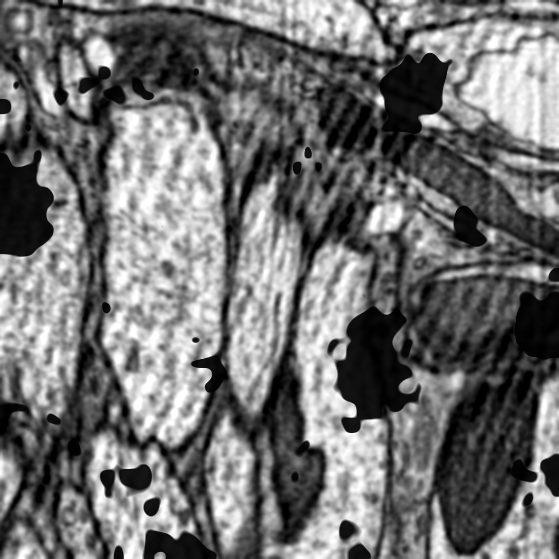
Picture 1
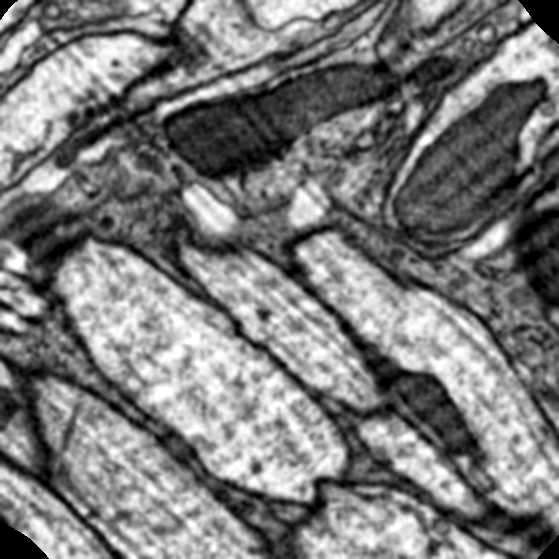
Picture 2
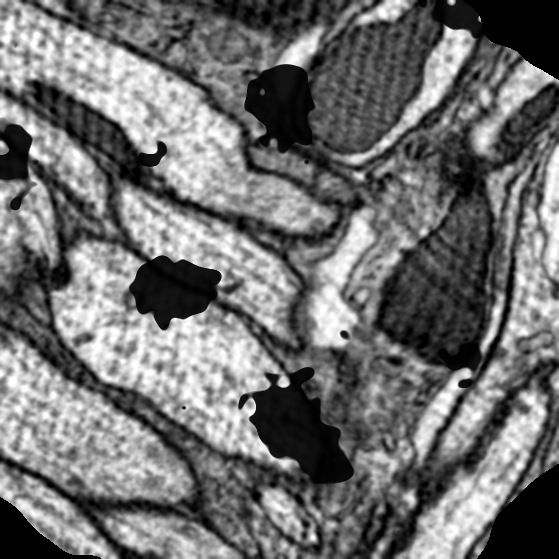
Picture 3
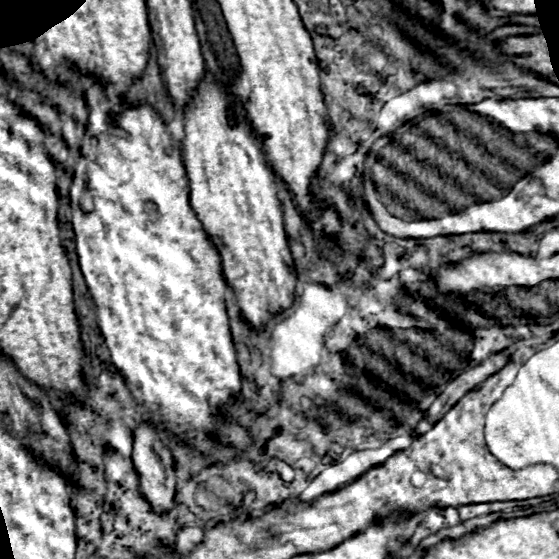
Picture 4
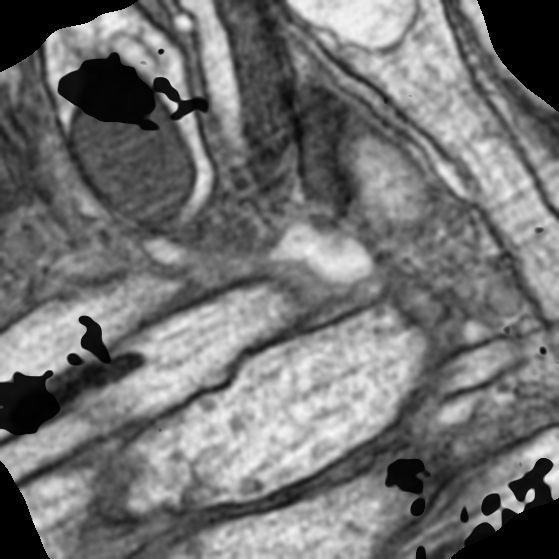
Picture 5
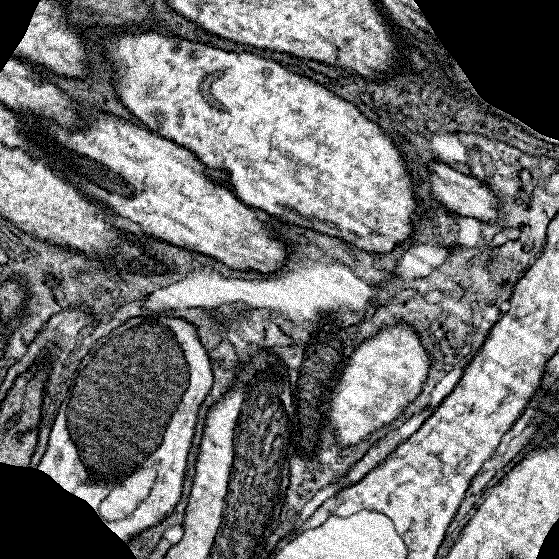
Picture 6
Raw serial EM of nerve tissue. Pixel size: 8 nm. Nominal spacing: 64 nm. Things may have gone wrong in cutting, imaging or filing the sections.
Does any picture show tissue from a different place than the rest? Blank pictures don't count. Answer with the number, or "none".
none

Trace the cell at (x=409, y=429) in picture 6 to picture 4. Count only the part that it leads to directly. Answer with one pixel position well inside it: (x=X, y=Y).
(x=462, y=384)

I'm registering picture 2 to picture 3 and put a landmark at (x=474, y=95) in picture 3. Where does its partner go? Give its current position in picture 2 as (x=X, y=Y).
(x=433, y=63)

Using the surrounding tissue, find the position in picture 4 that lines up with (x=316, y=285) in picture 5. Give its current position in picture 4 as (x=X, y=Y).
(x=266, y=314)

